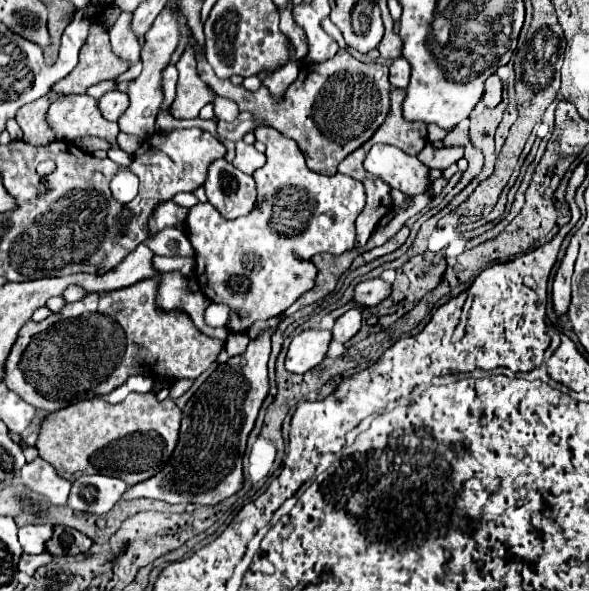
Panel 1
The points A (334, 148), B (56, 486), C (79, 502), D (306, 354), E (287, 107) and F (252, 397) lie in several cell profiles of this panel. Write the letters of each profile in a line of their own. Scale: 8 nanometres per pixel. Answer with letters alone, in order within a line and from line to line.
A E
B
C
D
F

